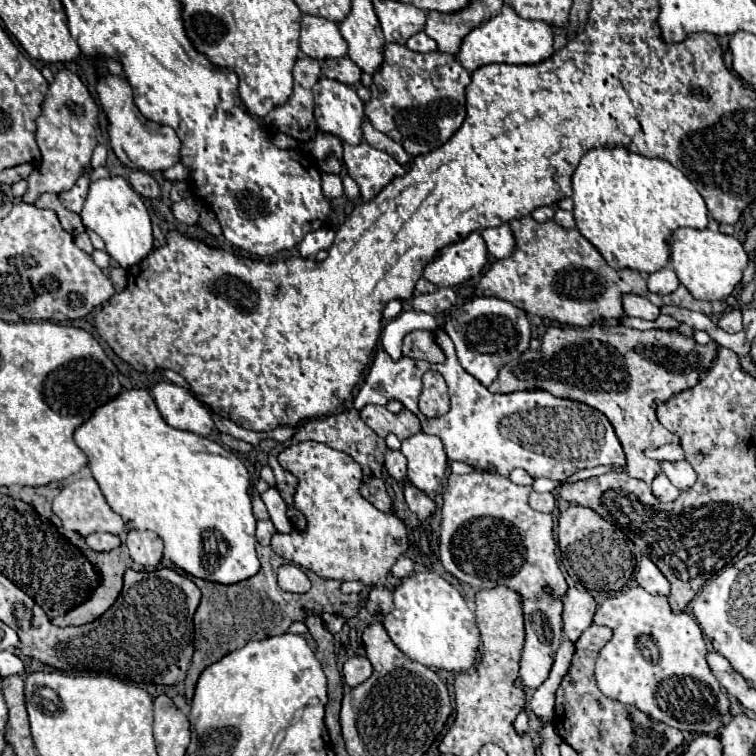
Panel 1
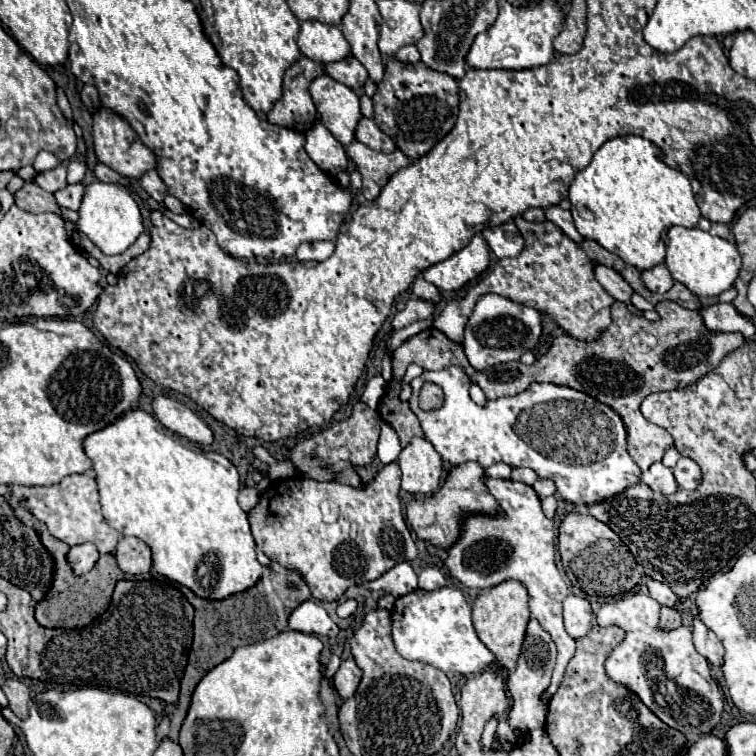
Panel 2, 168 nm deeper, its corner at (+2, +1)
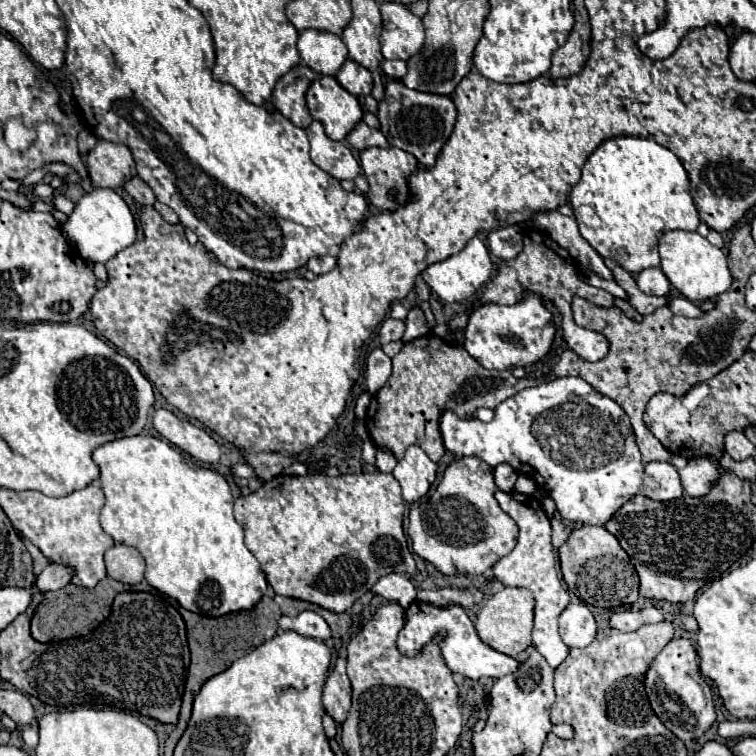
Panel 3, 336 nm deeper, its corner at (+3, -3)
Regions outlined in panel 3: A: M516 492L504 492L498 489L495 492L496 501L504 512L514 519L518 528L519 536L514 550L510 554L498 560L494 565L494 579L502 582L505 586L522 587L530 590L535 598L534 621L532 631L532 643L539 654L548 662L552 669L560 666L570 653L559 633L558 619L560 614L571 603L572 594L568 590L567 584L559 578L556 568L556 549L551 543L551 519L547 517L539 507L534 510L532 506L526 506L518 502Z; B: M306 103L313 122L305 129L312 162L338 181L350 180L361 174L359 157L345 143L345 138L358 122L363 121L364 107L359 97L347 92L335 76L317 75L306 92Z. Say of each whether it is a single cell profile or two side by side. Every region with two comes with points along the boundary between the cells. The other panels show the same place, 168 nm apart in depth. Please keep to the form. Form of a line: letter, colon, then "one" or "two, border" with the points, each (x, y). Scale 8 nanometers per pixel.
A: one
B: two, border (313, 121), (316, 120), (332, 139), (344, 141)

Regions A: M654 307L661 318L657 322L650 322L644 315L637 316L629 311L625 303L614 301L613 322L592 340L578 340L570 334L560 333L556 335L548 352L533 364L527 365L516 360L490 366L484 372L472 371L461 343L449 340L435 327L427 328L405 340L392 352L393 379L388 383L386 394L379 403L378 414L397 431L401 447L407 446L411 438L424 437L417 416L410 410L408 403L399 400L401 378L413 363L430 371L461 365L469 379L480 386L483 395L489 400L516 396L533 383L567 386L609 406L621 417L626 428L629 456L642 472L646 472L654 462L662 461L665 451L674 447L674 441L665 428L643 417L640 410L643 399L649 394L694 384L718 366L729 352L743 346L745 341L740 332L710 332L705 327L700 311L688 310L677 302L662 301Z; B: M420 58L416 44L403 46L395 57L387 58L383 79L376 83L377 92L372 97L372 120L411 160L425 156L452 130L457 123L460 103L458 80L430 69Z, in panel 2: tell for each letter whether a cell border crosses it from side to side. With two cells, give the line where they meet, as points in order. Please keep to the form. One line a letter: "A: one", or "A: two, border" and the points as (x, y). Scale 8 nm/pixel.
A: one
B: two, border (394, 57), (405, 62), (417, 61), (419, 58)

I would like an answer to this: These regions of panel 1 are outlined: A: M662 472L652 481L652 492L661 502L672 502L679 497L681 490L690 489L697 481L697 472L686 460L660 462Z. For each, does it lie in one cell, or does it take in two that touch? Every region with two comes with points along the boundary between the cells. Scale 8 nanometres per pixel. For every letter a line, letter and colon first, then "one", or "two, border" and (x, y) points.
A: two, border (661, 472), (671, 481), (680, 490)

